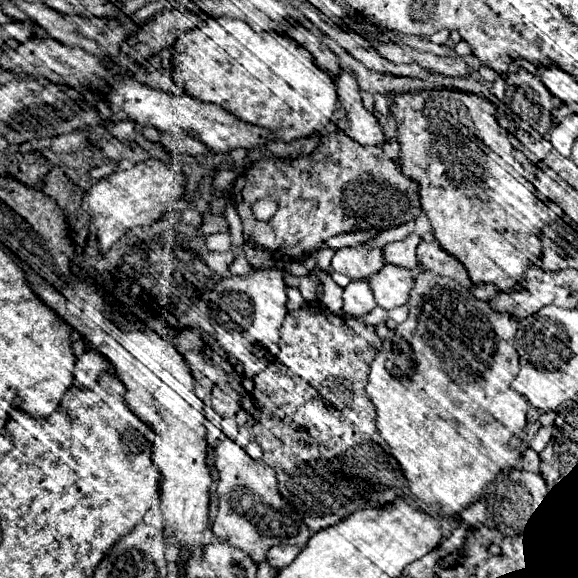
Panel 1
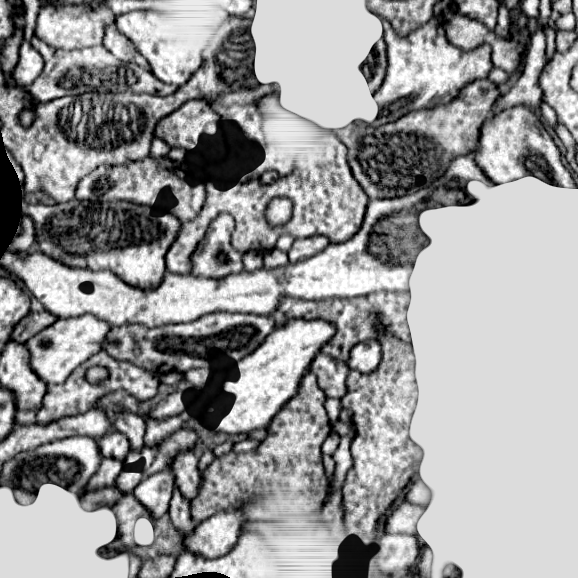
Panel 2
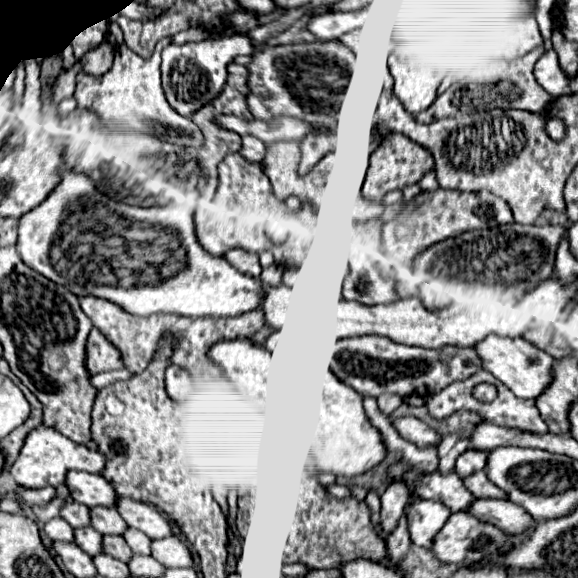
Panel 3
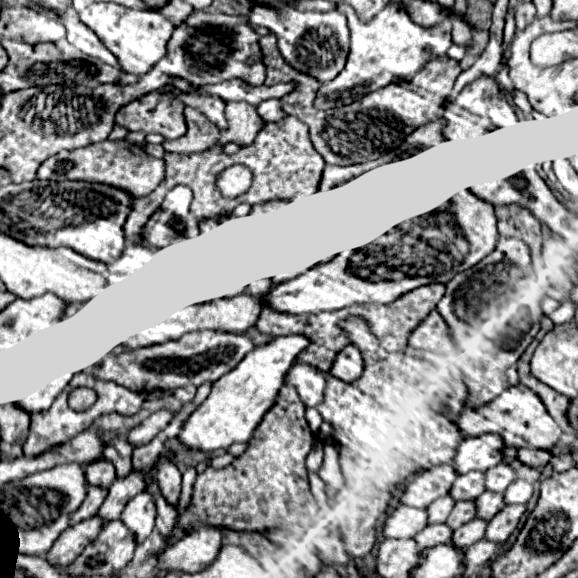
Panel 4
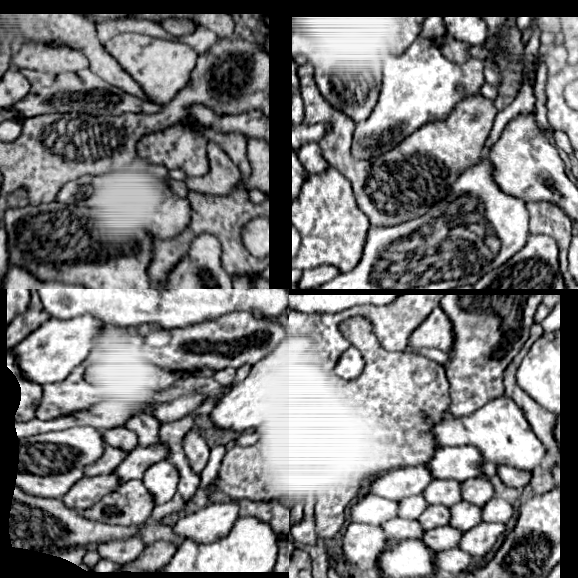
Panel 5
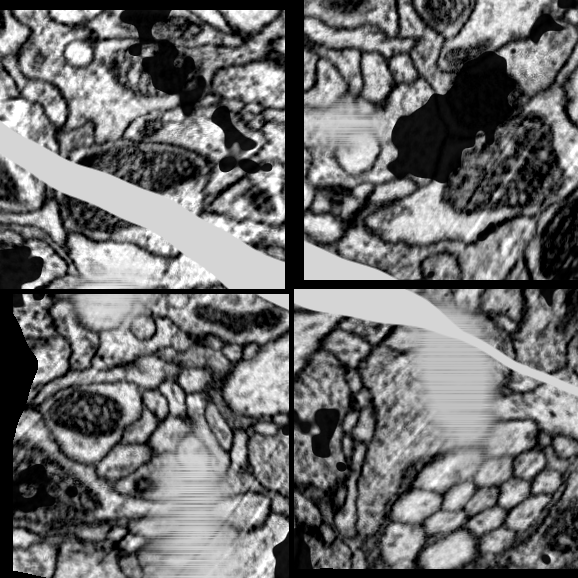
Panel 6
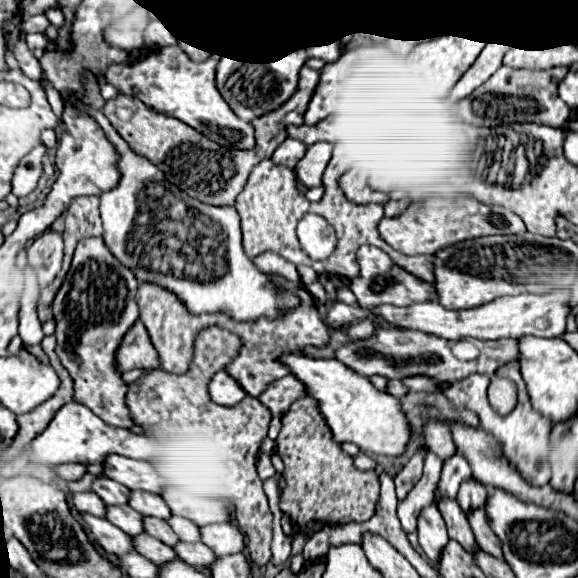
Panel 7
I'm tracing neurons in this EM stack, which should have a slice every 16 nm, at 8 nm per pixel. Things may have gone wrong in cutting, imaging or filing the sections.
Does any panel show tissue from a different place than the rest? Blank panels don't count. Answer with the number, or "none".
1

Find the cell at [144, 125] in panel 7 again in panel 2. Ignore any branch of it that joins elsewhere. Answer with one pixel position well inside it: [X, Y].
[389, 162]

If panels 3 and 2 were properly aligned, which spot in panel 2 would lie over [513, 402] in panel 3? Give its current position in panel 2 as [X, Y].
[68, 387]

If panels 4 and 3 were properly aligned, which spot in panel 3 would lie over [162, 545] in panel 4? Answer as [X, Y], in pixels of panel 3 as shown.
[405, 562]

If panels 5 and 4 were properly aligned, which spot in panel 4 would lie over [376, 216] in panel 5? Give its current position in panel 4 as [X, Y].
[331, 156]

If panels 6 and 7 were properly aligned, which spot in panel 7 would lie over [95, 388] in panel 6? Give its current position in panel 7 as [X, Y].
[537, 513]

